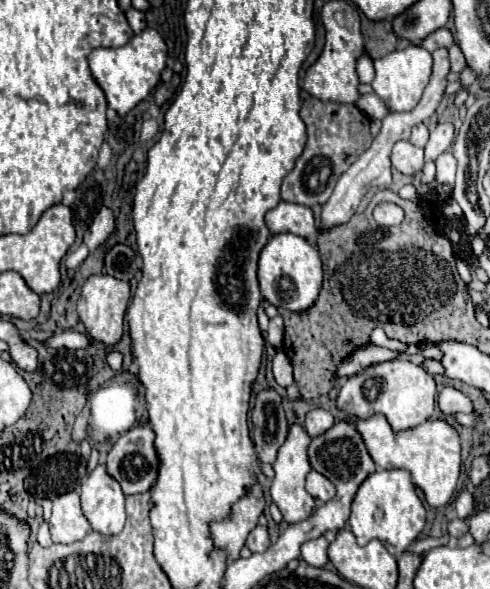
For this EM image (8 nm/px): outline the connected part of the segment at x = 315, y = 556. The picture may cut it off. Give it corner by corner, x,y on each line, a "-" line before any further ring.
326,532
322,536
318,536
316,540
308,540
302,544
302,558
310,564
310,566
316,566
316,568
322,568
326,562
328,562
328,556
326,556
326,548
328,544
334,540
334,534
332,532

